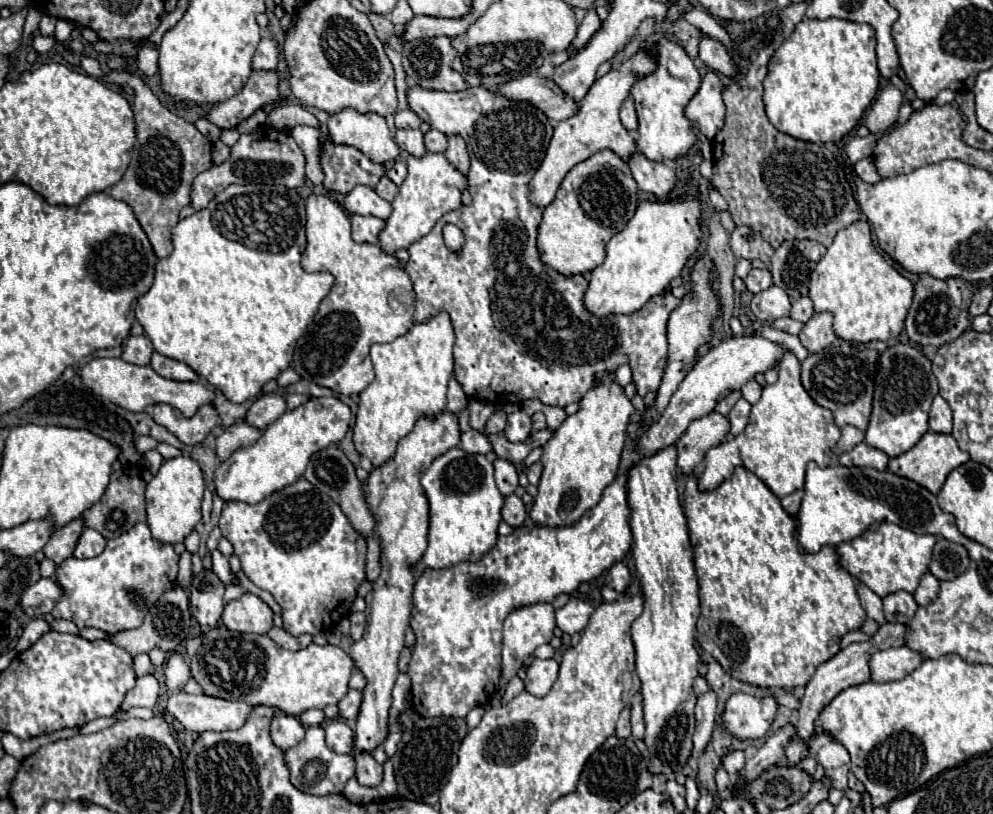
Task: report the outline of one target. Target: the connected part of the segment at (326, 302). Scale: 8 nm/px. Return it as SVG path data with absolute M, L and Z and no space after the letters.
M310 195L306 199L306 239L308 245L302 253L304 271L328 271L334 275L334 285L330 293L322 299L314 321L310 323L306 335L298 341L294 351L292 369L306 381L328 387L340 395L358 395L374 381L374 369L368 359L368 351L374 343L390 343L396 337L404 335L412 325L414 315L414 289L406 277L404 267L396 257L382 253L378 245L354 243L350 237L350 217L348 213L324 195Z

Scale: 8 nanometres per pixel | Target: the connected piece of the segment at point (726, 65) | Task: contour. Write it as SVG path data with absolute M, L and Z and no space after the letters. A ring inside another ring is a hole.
M702 35L700 45L698 45L698 59L706 67L710 67L714 71L720 71L724 75L734 75L736 73L732 57L728 55L724 43L718 41L718 39L712 39L710 35Z

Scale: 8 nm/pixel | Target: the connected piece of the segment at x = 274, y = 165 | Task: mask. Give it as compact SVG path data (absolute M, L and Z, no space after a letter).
M268 125L248 133L240 135L238 143L232 147L230 157L222 165L214 165L208 171L200 173L194 179L192 187L192 205L194 209L204 209L212 197L222 193L228 185L248 185L248 183L266 183L266 185L284 185L288 189L298 189L306 183L304 173L304 155L296 141L292 141L290 133L276 131Z

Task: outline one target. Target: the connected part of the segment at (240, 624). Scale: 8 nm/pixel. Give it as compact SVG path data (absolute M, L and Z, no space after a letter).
M246 593L224 607L222 621L226 629L236 633L266 635L272 629L272 615L272 609L262 599Z

